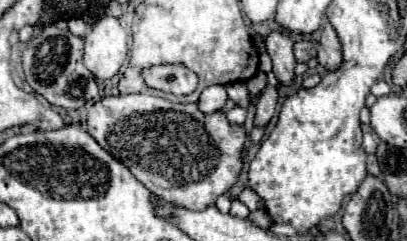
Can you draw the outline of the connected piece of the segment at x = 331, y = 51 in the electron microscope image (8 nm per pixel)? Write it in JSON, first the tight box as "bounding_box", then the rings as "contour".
{"bounding_box":[317,24,343,70],"contour":[[[325,24],[323,32],[321,32],[321,40],[319,40],[319,52],[317,52],[317,60],[323,68],[337,70],[343,62],[343,54],[341,54],[341,42],[337,38],[337,32],[331,24]]]}

